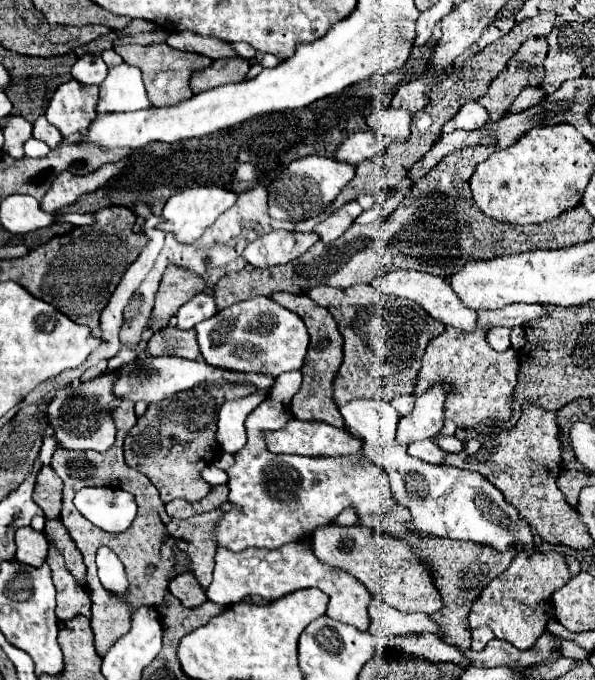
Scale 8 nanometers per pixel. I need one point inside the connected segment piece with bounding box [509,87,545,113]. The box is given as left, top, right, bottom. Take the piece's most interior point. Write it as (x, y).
(527, 98)

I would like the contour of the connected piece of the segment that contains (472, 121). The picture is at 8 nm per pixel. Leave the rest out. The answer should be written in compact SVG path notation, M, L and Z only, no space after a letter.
M467 103L459 109L459 113L453 117L453 123L457 129L465 131L475 131L481 129L489 121L487 111L479 103Z

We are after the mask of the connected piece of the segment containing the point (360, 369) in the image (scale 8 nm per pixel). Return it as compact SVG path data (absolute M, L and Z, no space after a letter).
M319 285L309 291L309 297L333 315L345 339L343 363L335 377L337 405L357 397L391 401L395 395L413 393L427 343L445 331L441 321L425 313L421 305L417 307L409 299L383 295L373 285L353 285L347 289Z

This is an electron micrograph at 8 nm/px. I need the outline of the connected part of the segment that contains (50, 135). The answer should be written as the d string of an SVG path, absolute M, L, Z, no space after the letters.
M43 115L35 121L35 127L33 127L33 137L47 143L51 149L55 149L61 141L63 141L63 135L59 133L57 127L53 127Z

